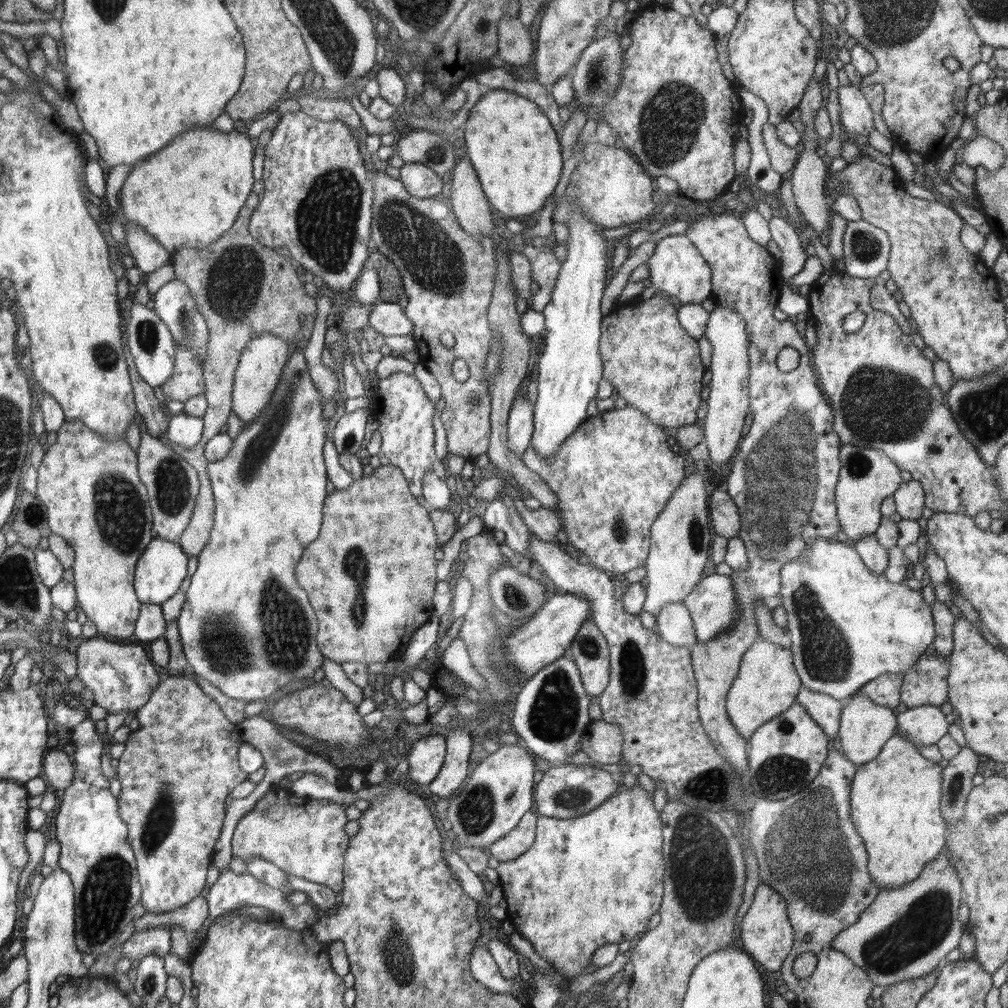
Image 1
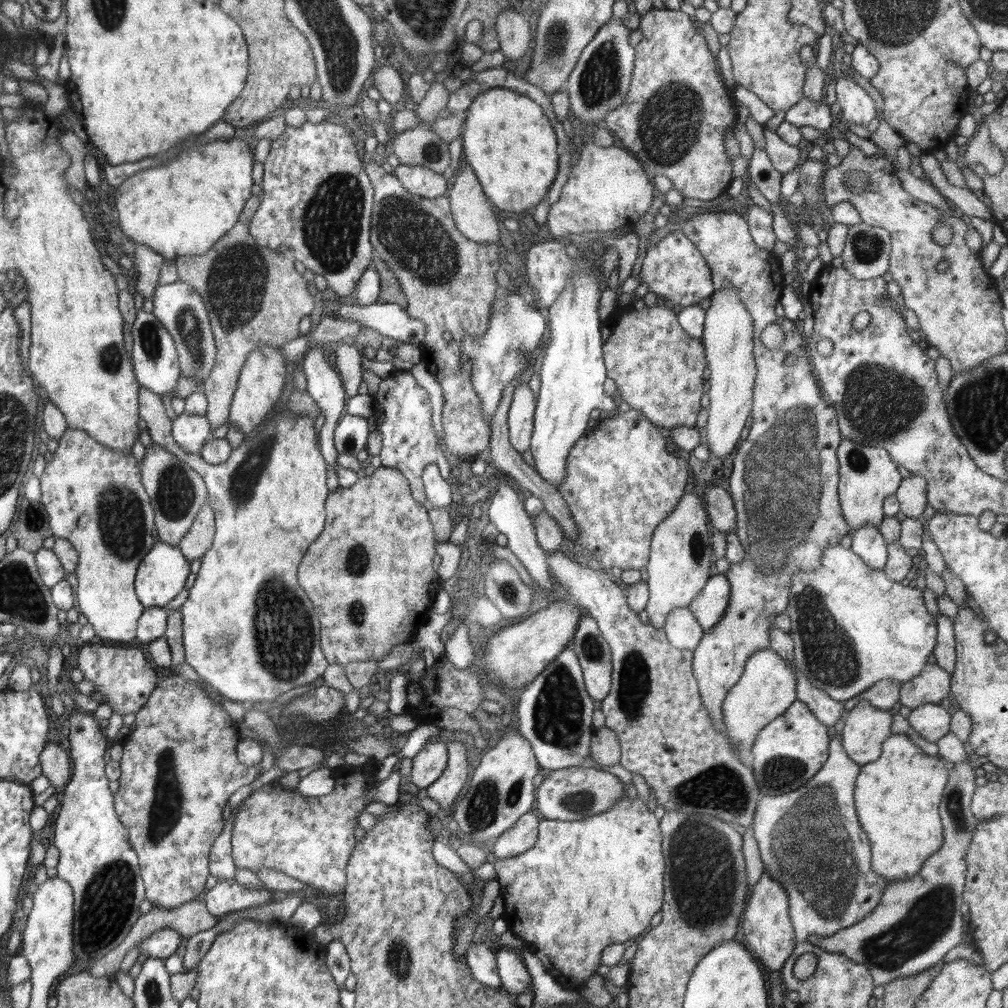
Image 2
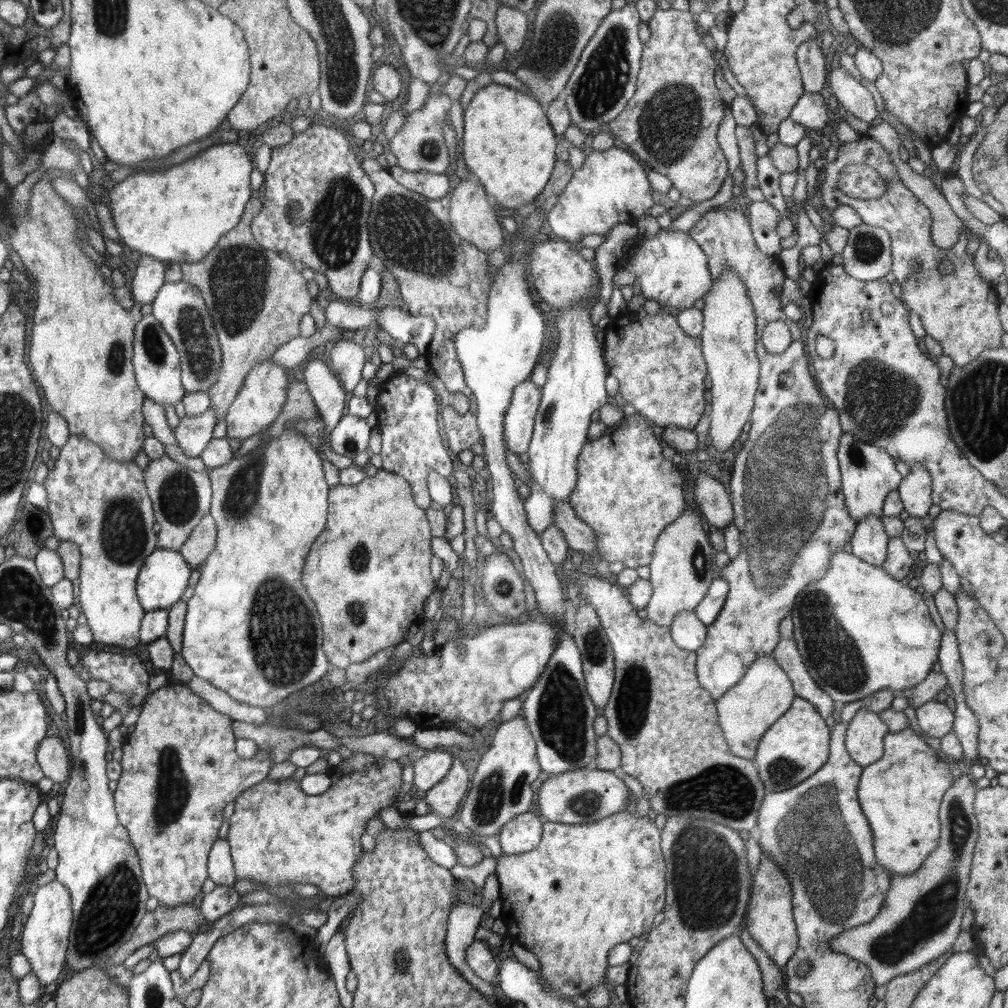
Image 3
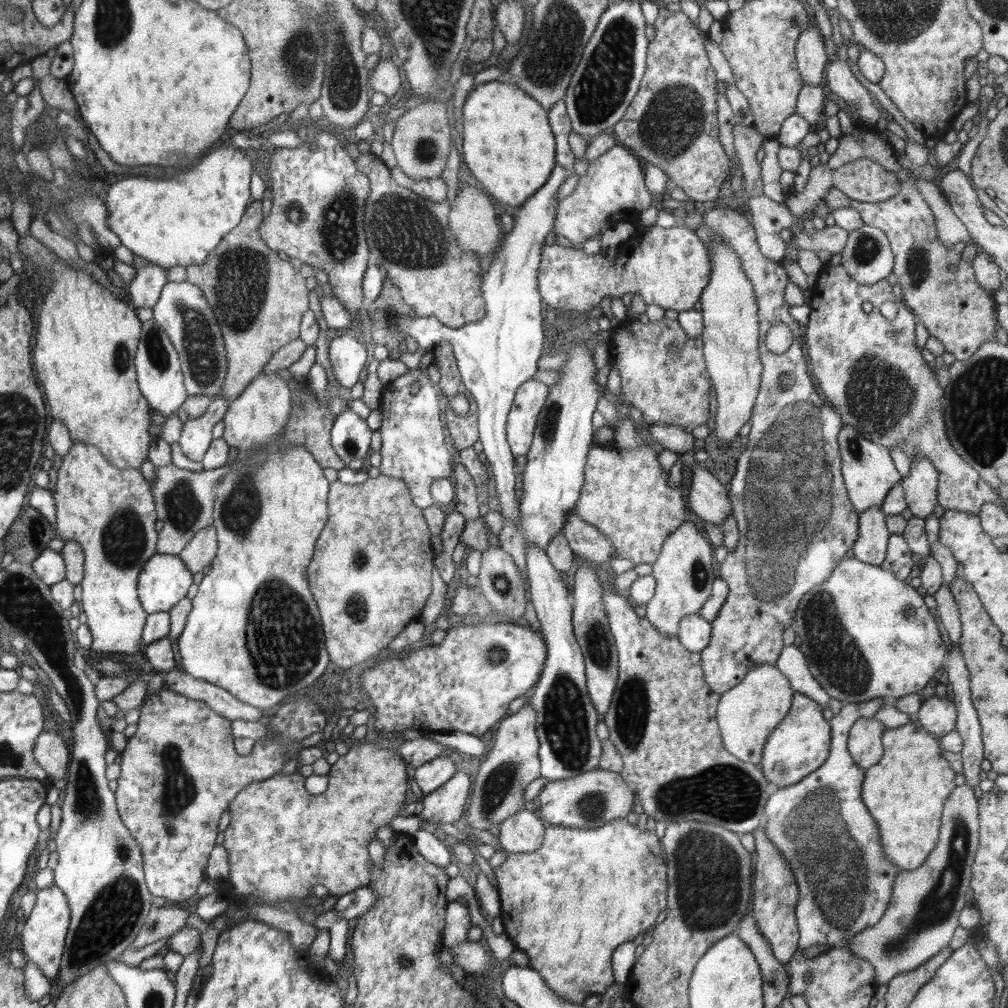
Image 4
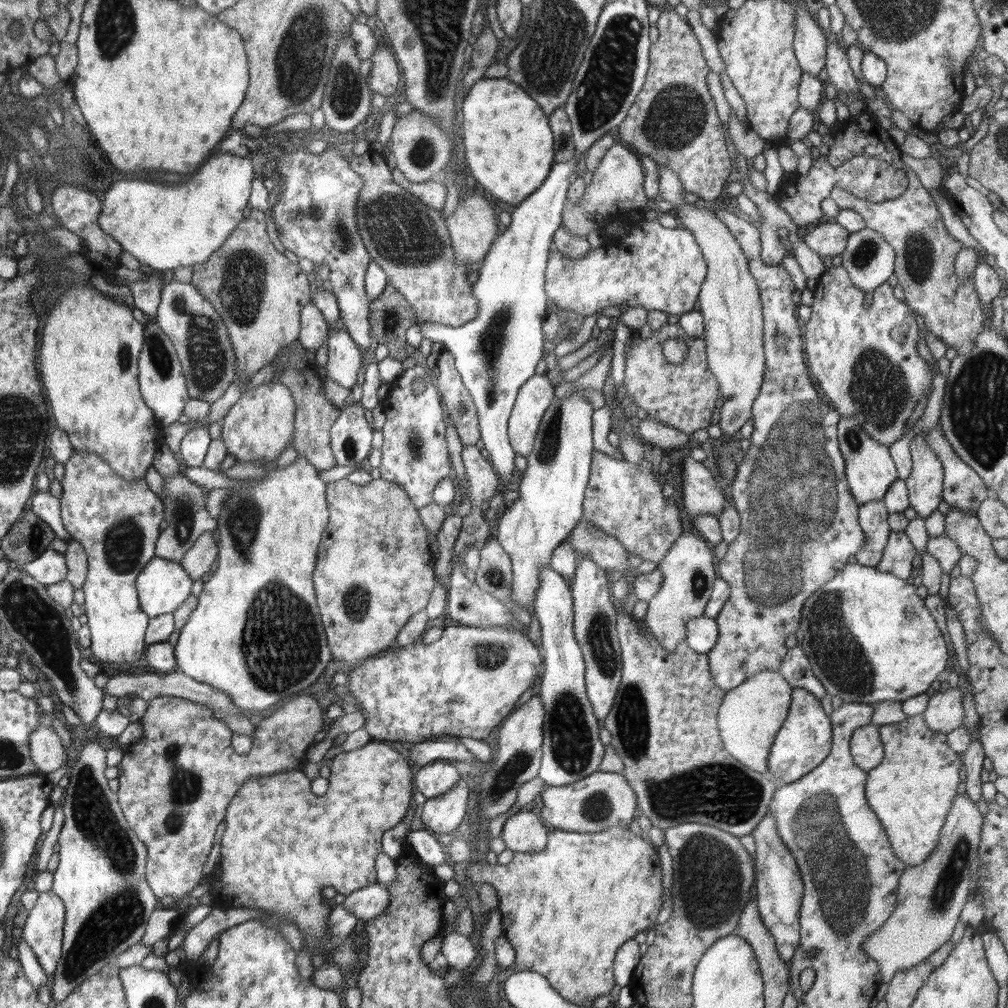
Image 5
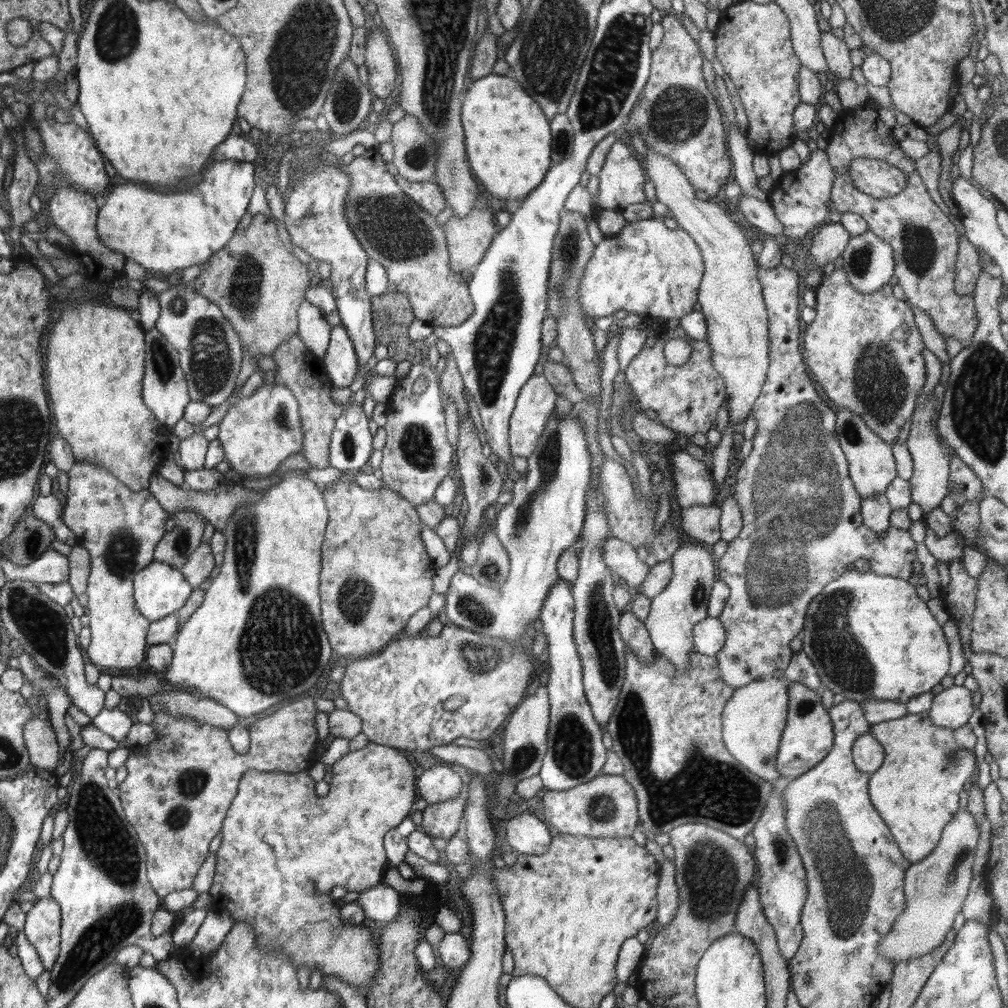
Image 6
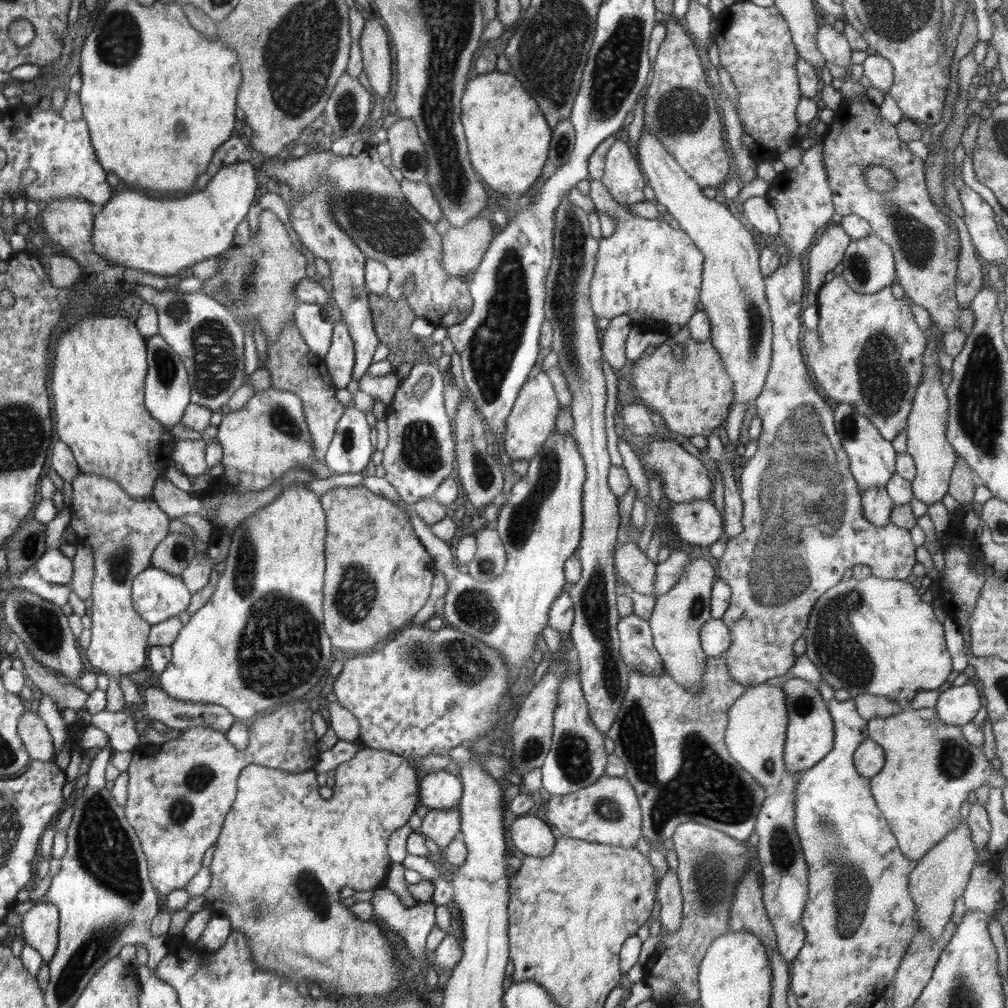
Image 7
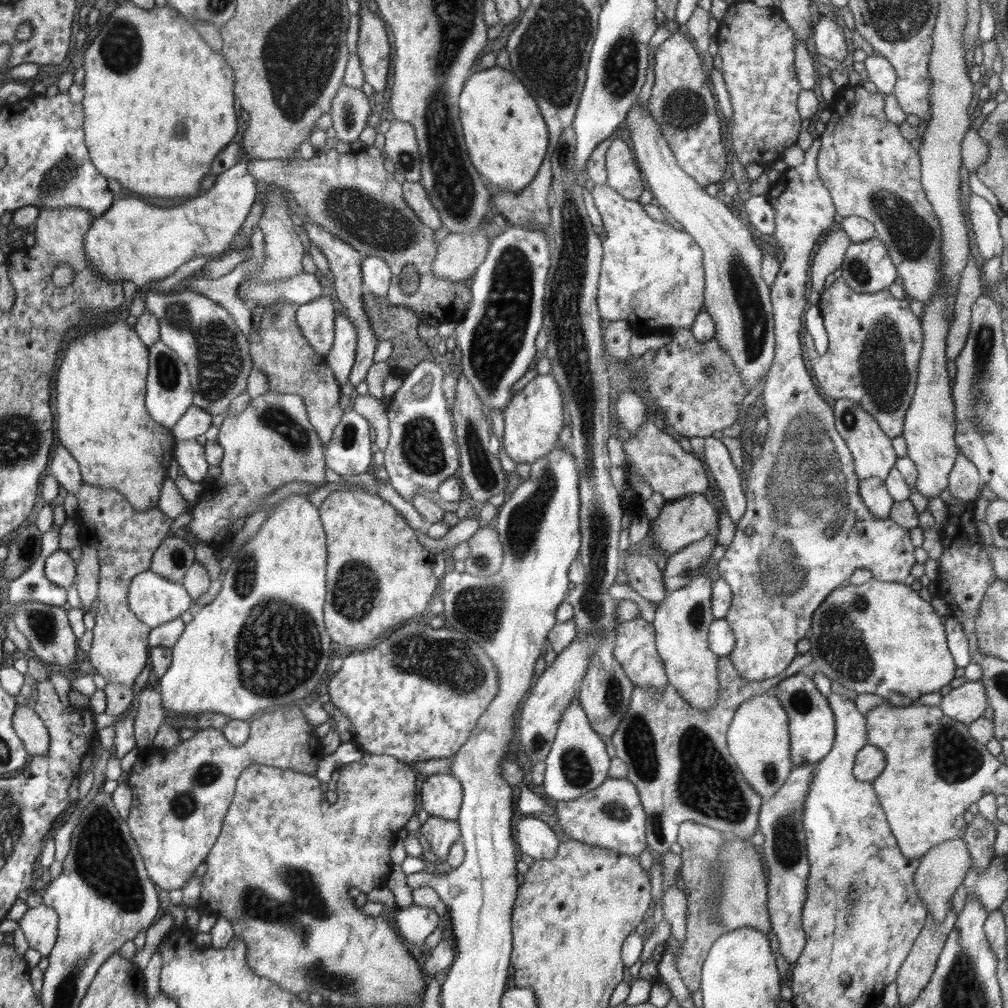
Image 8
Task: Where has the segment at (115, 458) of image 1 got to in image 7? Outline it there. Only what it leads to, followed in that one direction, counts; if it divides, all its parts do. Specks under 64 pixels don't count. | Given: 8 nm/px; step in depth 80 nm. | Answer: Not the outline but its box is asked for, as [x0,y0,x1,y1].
[69,469,171,712]

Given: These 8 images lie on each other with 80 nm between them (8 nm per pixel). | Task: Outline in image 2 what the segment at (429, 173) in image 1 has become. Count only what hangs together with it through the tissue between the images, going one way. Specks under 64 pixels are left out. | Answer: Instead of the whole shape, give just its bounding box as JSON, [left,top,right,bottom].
[393,165,447,198]

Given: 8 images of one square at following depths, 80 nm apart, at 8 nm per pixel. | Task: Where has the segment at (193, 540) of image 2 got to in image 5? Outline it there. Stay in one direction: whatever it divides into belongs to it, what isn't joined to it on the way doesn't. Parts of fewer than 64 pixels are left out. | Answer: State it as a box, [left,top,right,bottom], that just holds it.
[181,532,218,583]

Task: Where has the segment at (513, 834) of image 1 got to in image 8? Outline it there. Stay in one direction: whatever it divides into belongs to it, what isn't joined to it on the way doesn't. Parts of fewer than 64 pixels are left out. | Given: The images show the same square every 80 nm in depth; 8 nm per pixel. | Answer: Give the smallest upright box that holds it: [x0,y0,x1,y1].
[518,816,558,860]

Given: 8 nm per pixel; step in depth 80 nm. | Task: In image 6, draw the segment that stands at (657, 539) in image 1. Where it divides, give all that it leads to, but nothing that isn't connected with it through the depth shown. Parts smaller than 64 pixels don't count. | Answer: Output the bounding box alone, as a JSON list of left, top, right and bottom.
[644,540,716,672]

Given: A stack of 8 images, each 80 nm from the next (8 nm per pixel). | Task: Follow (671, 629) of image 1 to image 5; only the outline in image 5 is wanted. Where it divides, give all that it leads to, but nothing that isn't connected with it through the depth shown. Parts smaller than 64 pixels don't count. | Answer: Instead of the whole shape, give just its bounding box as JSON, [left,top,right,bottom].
[685,615,718,655]

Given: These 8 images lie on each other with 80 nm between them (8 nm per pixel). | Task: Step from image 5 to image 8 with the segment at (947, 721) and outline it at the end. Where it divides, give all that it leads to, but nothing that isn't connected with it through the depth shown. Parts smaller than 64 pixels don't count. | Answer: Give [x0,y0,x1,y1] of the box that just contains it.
[939,679,987,725]

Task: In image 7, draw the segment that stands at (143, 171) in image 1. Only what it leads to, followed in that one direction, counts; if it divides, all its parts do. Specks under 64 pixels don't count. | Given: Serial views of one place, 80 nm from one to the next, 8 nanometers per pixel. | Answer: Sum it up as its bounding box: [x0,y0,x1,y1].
[91,161,256,277]

